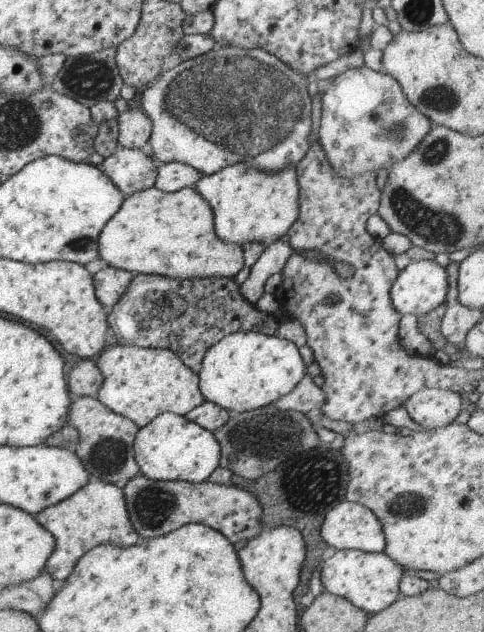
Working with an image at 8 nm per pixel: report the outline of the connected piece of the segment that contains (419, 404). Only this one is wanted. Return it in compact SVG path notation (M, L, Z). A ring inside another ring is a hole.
M421 389L408 396L403 407L420 429L438 429L455 421L461 410L459 390Z

